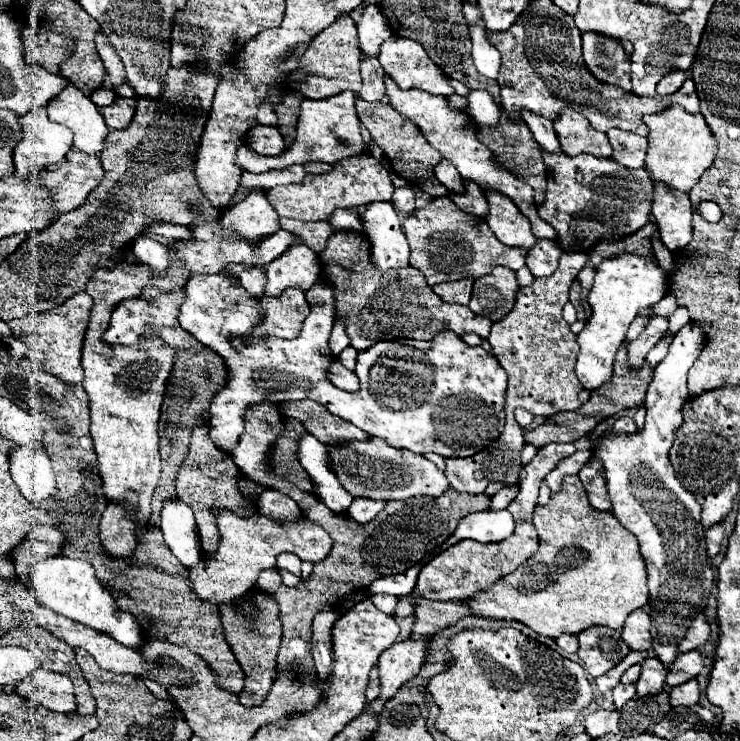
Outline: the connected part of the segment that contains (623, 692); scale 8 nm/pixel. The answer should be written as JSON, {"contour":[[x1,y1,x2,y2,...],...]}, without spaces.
{"contour":[[617,684,613,688,613,698,615,698,615,706,617,708,623,708,627,700,631,700,635,696,635,686,625,686,625,684]]}

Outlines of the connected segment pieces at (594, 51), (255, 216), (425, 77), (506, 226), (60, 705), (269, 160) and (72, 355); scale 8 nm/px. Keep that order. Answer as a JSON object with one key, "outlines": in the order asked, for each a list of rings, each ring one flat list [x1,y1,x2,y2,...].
{"outlines":[[[583,32,581,38,587,70,597,76,601,84,615,84,625,90,631,90,631,64,621,42,597,32]],[[251,192,245,200,227,208,221,216,221,226,247,244,257,244,281,230,279,216,269,204,265,192]],[[391,36,389,40,385,40,385,44,381,46,381,56,379,62,383,66,383,70,405,90,409,88,421,88,425,92,431,92,433,95,451,96,455,93,453,86,449,84,445,72,441,72,441,68,437,68,437,64,433,64,433,60,427,56,427,52,423,50,421,44,417,44,417,40,411,38,401,38,401,36]],[[487,188,485,198,489,204,489,214,485,216,485,220,499,242,521,248,531,248,537,242,537,238,531,234,529,220,525,220,525,216,517,212,517,206,505,194]],[[37,668,31,672,25,684,17,686,17,694,37,700,41,706,55,712,75,712,73,684,65,674,53,674,49,670]],[[341,92,331,98,323,100,303,100,301,102,301,114,297,122,297,136,295,142,289,150,285,150,279,156,263,156,251,150,249,146,241,146,237,150,237,164,245,172,261,174,269,170,281,170,293,164,307,164,307,162,327,162,335,164,339,158,347,158,353,154,363,154,365,152,365,140,361,136,361,122,355,112,355,94,353,92]],[[81,292,77,296,71,296,65,304,59,308,53,308,49,312,37,314,37,316,25,316,7,322,13,334,31,334,33,338,27,338,27,360,39,364,41,370,53,374,65,384,81,384,83,380,83,368,81,368,81,346,85,328,89,324,89,312,91,312,91,296]]]}

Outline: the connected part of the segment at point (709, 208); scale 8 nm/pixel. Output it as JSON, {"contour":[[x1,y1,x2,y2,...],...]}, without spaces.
{"contour":[[701,202,699,210,701,210,701,216,703,216,707,222,716,223,721,220,721,209,714,202]]}

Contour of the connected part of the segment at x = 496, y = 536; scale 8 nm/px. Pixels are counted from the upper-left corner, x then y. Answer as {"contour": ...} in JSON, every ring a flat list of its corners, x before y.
{"contour":[[483,510,471,512,459,520,455,534,449,538,451,544,461,540,477,542,501,542,513,534,513,516,509,510]]}

